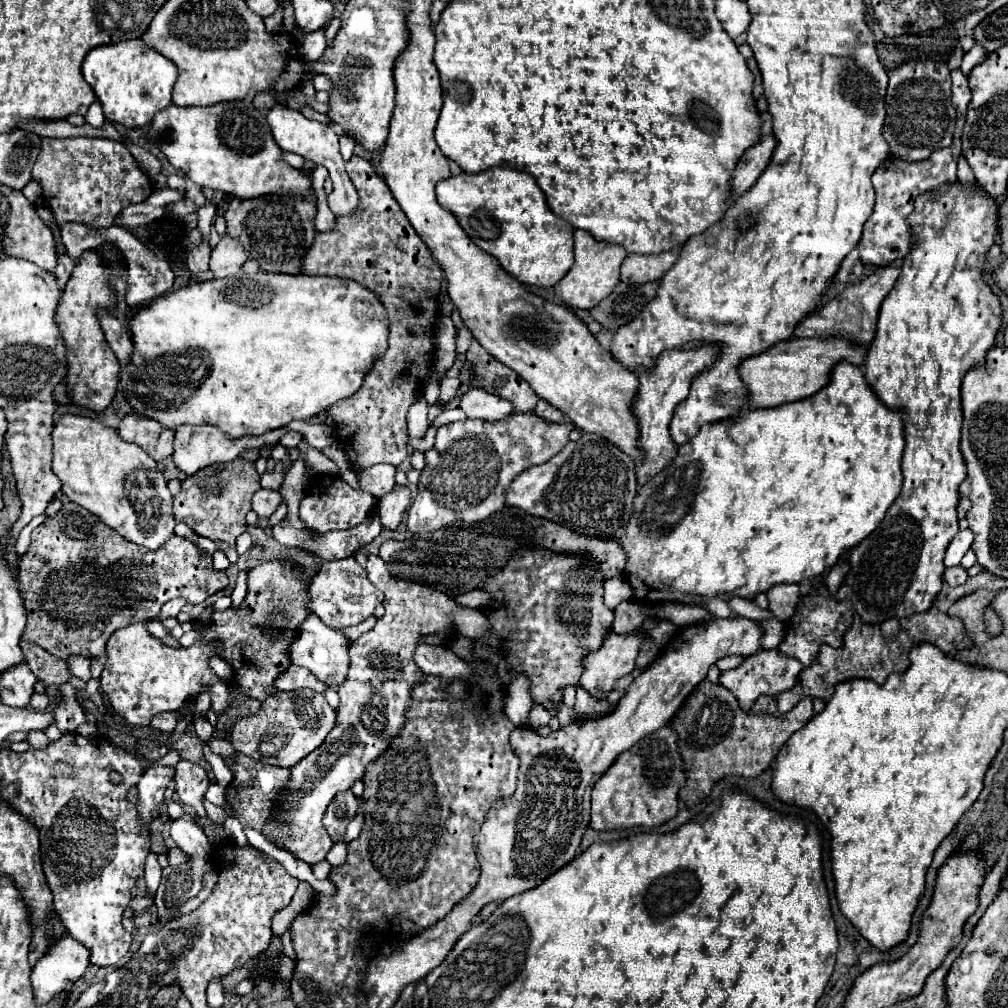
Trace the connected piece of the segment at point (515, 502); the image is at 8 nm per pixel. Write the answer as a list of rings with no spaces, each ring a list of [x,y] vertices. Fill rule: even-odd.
[[[584,432],[576,442],[568,442],[552,460],[520,472],[506,490],[506,504],[548,518],[582,536],[618,540],[624,536],[624,528],[632,516],[636,492],[634,460],[602,436]]]

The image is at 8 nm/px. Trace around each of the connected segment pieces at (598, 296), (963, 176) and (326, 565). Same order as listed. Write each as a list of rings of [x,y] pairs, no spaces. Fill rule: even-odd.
[[[576,230],[574,232],[574,266],[568,270],[568,274],[554,286],[556,294],[564,300],[564,304],[572,308],[594,308],[602,298],[606,298],[614,286],[620,282],[620,264],[626,256],[624,248],[620,244],[604,244],[596,240],[590,232]]]
[[[960,154],[960,160],[958,160],[958,180],[960,180],[962,184],[966,184],[966,186],[976,186],[972,168],[970,168],[970,164],[964,160],[964,154]]]
[[[296,548],[296,550],[300,552],[302,558],[312,558],[316,564],[320,564],[308,586],[308,594],[310,594],[308,606],[330,628],[346,628],[352,624],[360,624],[374,614],[374,608],[378,604],[382,604],[384,594],[368,582],[364,566],[360,566],[354,556],[348,556],[344,560],[326,562],[326,560],[318,558],[314,552],[308,552],[304,548]]]

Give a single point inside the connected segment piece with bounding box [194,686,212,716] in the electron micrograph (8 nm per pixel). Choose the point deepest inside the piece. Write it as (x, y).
(203, 701)

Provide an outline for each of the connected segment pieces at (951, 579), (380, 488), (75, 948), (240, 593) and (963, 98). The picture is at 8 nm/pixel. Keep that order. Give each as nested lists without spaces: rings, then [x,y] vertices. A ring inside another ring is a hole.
[[[956,566],[956,568],[946,568],[944,570],[944,580],[948,586],[960,586],[968,580],[968,574],[962,566]]]
[[[374,464],[370,468],[362,468],[358,474],[358,486],[362,492],[372,494],[374,498],[382,498],[394,488],[396,468],[390,464]]]
[[[64,934],[36,962],[30,974],[36,1006],[52,1002],[60,992],[74,984],[90,966],[88,948]]]
[[[242,570],[240,576],[238,576],[238,582],[236,582],[236,588],[232,592],[232,608],[234,610],[240,610],[242,604],[244,604],[244,598],[246,598],[246,572],[248,570]]]
[[[960,68],[952,72],[952,102],[962,102],[964,104],[964,114],[970,102],[970,88],[968,88],[968,78],[962,74]]]

